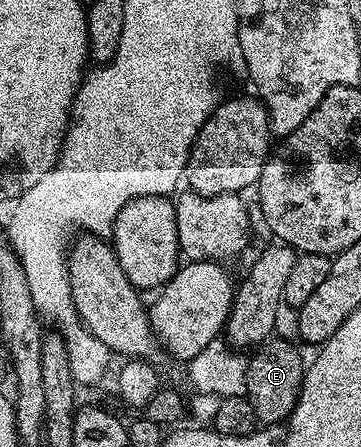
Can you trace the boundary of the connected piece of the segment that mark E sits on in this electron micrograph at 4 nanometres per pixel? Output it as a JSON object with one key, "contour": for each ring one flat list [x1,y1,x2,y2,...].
{"contour":[[280,335,261,342,252,350,251,356,245,366,244,396,249,398,254,418,262,426,279,425,297,405,297,396,301,393,301,384,305,378,306,362,301,362,300,351]]}

